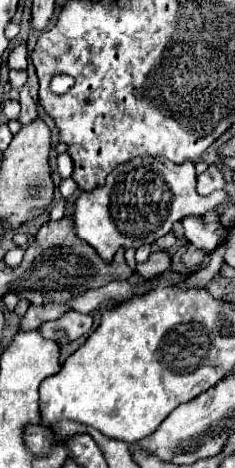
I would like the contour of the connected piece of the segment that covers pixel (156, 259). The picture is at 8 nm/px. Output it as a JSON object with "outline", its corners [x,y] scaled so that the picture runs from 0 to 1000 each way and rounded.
{"outline":[[[660,538],[634,547],[617,564],[583,564],[583,585],[600,585],[626,598],[668,585],[694,585],[719,573],[728,573],[728,547],[711,538],[677,538],[677,543]]]}

